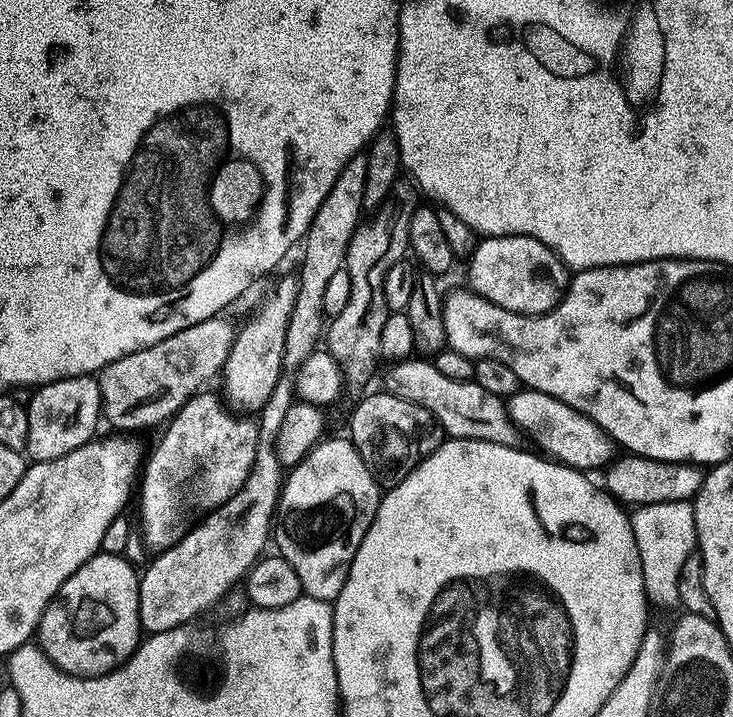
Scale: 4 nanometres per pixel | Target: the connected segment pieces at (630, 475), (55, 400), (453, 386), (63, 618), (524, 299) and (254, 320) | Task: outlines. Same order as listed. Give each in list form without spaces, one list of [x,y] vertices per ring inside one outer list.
[[[631,454],[622,456],[613,459],[612,463],[603,469],[602,487],[624,506],[678,502],[679,500],[691,501],[698,494],[704,481],[705,469],[699,464],[679,460],[655,460]]]
[[[95,375],[62,378],[41,384],[32,393],[28,405],[30,438],[27,455],[33,461],[53,460],[78,450],[97,435],[96,423],[102,420],[100,381]]]
[[[397,359],[388,364],[390,366],[384,372],[383,391],[425,408],[449,437],[457,440],[485,440],[511,448],[521,443],[521,435],[513,427],[501,397],[490,394],[490,390],[482,390],[482,386],[478,386],[473,379],[446,378],[446,374],[442,374],[442,370],[438,370],[431,359],[414,359]]]
[[[100,552],[83,564],[58,590],[40,619],[38,643],[51,660],[72,676],[105,676],[119,664],[125,664],[142,639],[140,627],[140,578],[127,555]]]
[[[489,236],[467,257],[467,287],[511,312],[537,316],[549,312],[564,295],[570,279],[562,261],[532,236]]]
[[[295,275],[284,276],[268,292],[268,297],[256,308],[256,313],[236,333],[234,346],[224,363],[222,381],[227,399],[237,404],[240,410],[258,410],[270,398],[278,378],[284,370],[284,347],[286,326],[290,326],[290,313],[294,311],[294,298],[298,298],[299,279]]]

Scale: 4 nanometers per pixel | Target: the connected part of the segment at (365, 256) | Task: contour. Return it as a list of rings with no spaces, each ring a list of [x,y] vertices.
[[[385,203],[373,215],[377,216],[369,224],[368,221],[363,223],[352,235],[346,261],[350,274],[350,298],[342,314],[331,317],[326,328],[326,351],[338,362],[349,385],[364,384],[372,376],[376,356],[381,355],[379,343],[382,326],[389,315],[384,293],[386,274],[390,274],[390,266],[405,259],[409,251],[408,220],[412,216],[412,208],[409,205],[392,203]]]

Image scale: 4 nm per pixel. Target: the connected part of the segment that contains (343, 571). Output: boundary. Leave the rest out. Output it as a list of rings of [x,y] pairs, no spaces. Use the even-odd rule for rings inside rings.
[[[325,438],[321,440],[315,448],[309,450],[304,460],[301,460],[299,464],[295,465],[295,467],[287,473],[284,481],[284,489],[280,491],[280,501],[276,504],[276,514],[274,517],[274,548],[276,544],[275,551],[286,562],[290,562],[294,574],[298,574],[298,582],[300,583],[300,590],[303,595],[329,602],[336,601],[338,594],[342,590],[342,586],[348,577],[348,571],[352,565],[354,554],[358,550],[358,546],[362,542],[366,530],[374,522],[374,514],[380,505],[381,495],[382,489],[380,485],[376,483],[374,474],[370,474],[366,462],[362,462],[362,454],[358,454],[358,450],[352,444],[351,439],[348,438],[344,438],[344,440],[331,440],[331,438]]]

